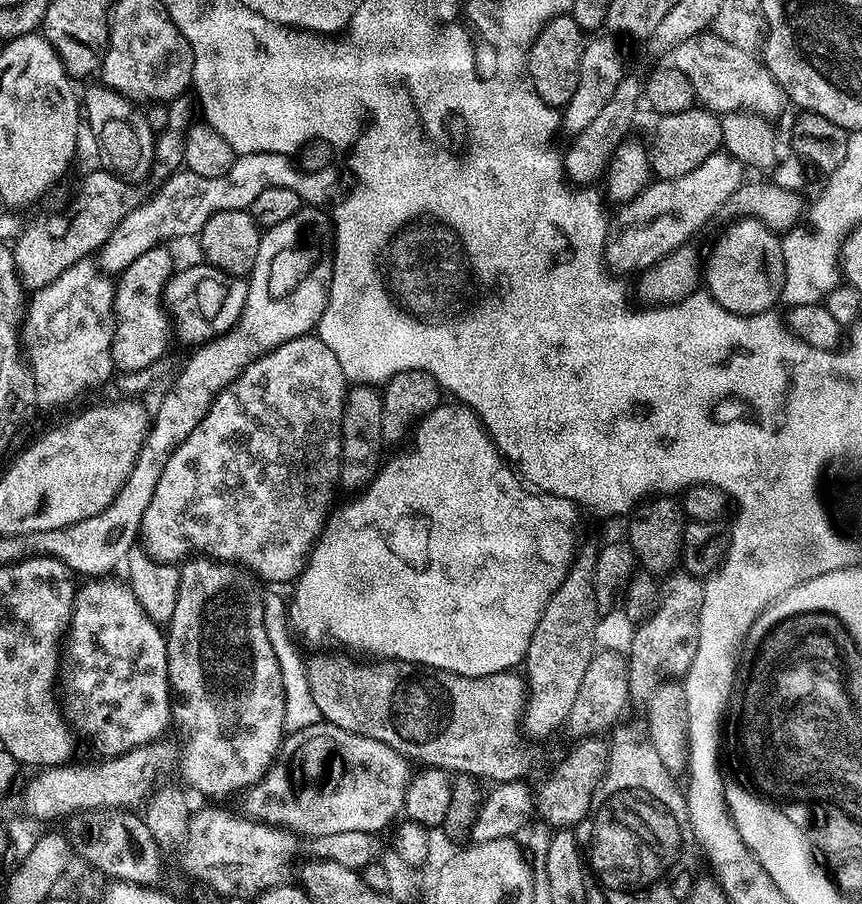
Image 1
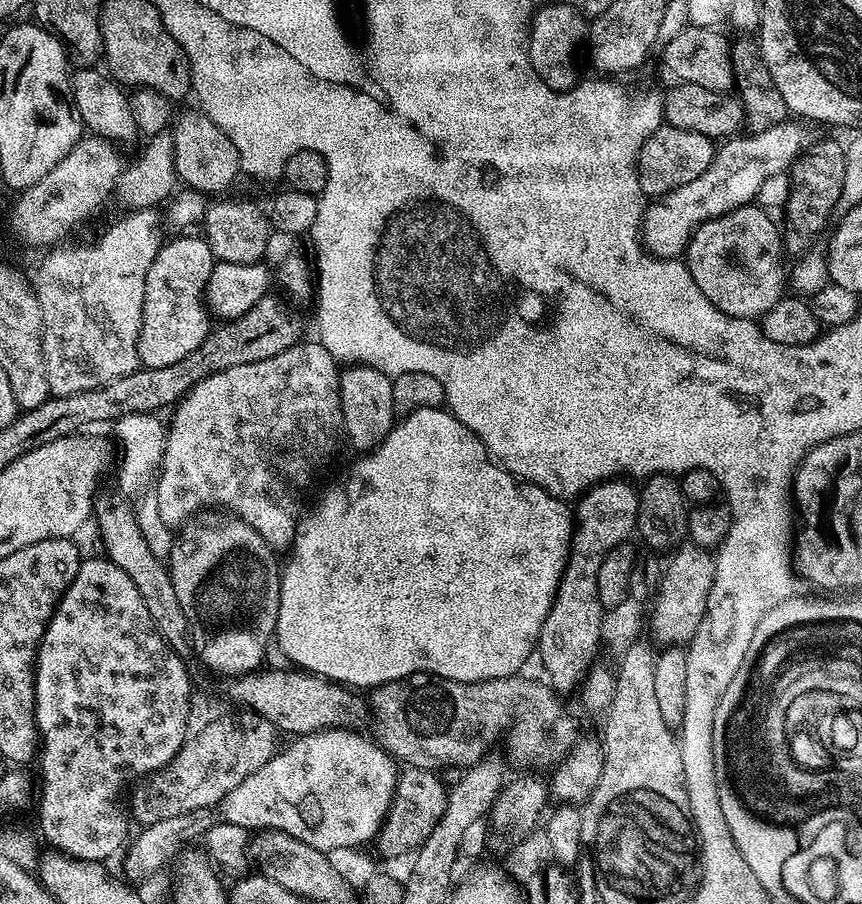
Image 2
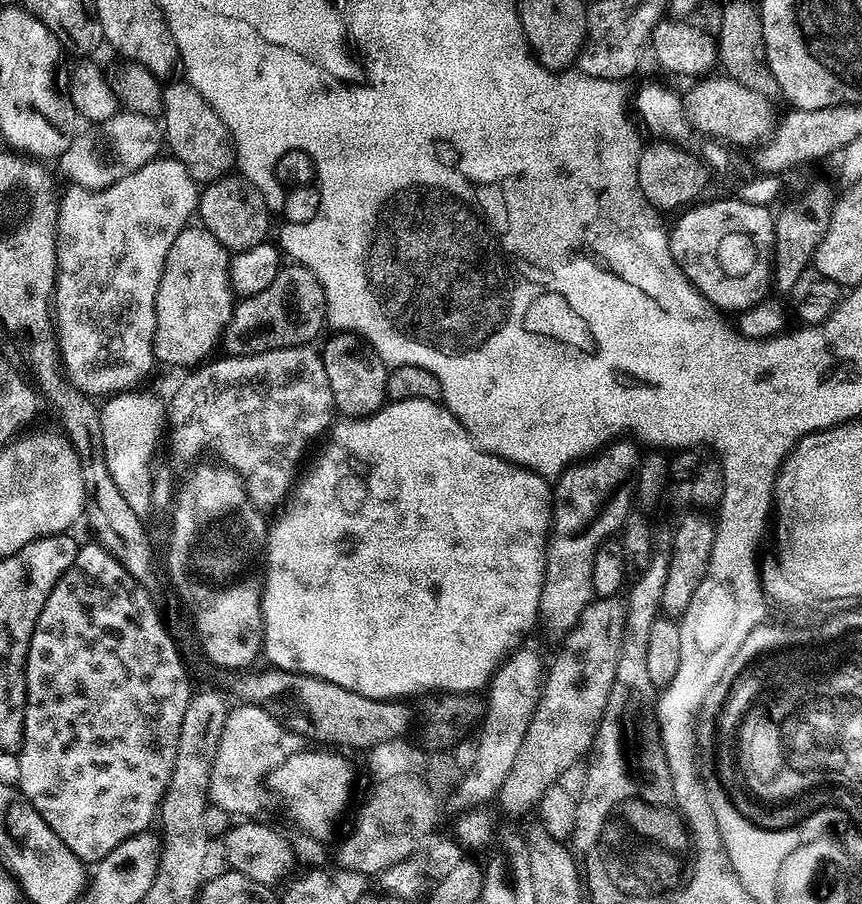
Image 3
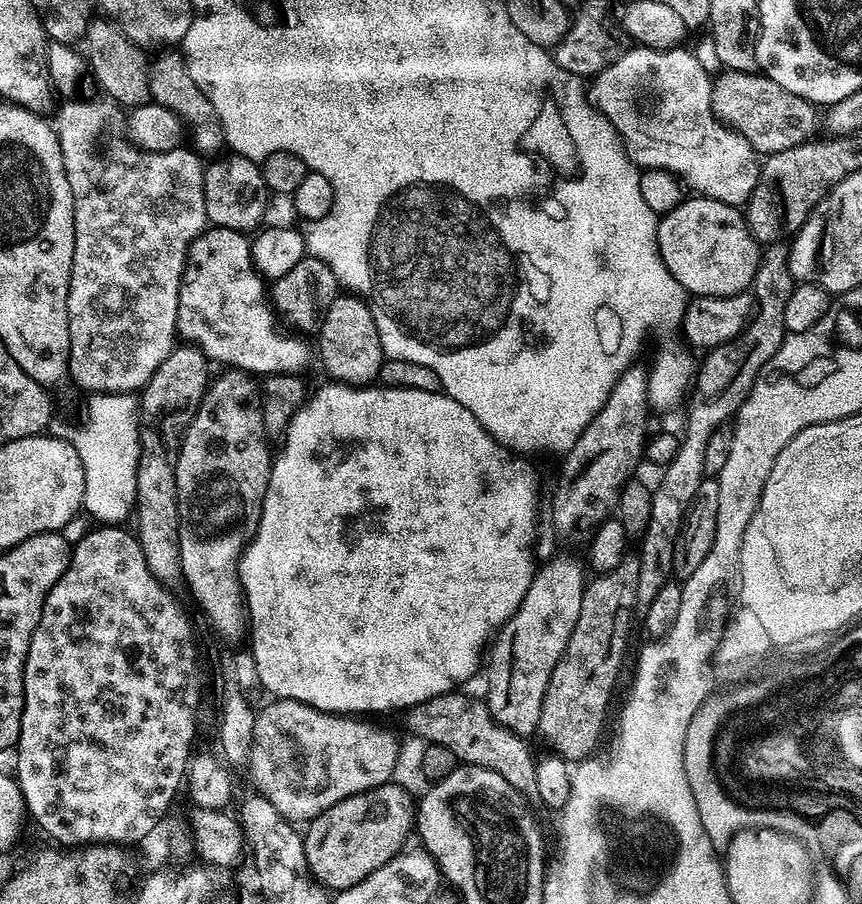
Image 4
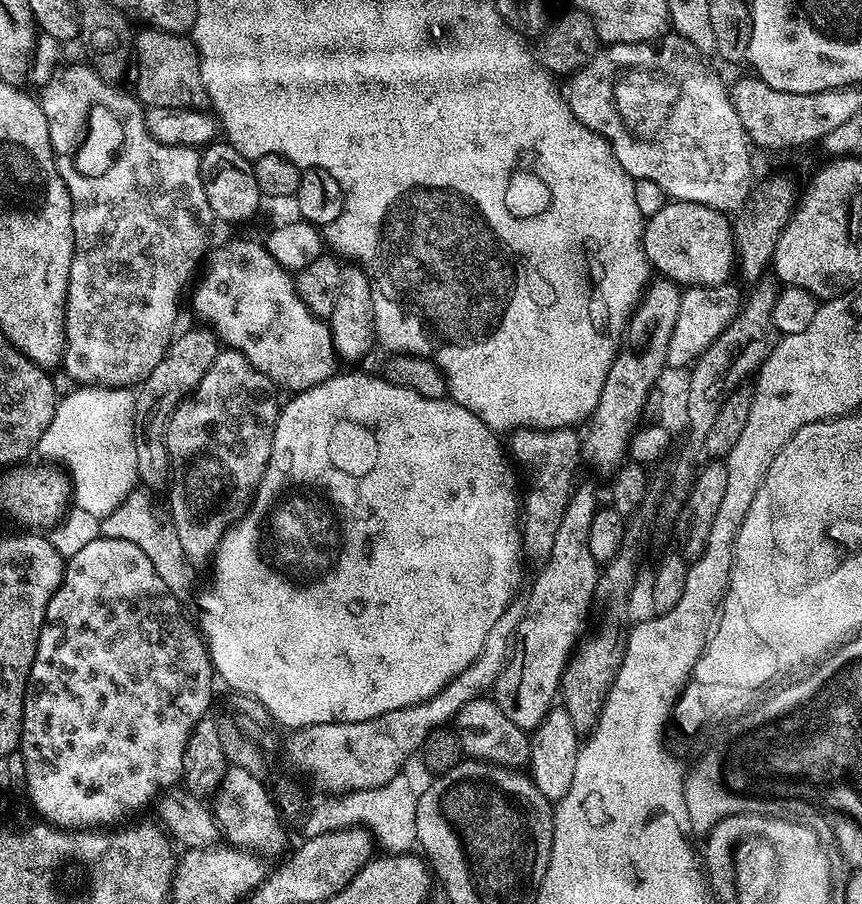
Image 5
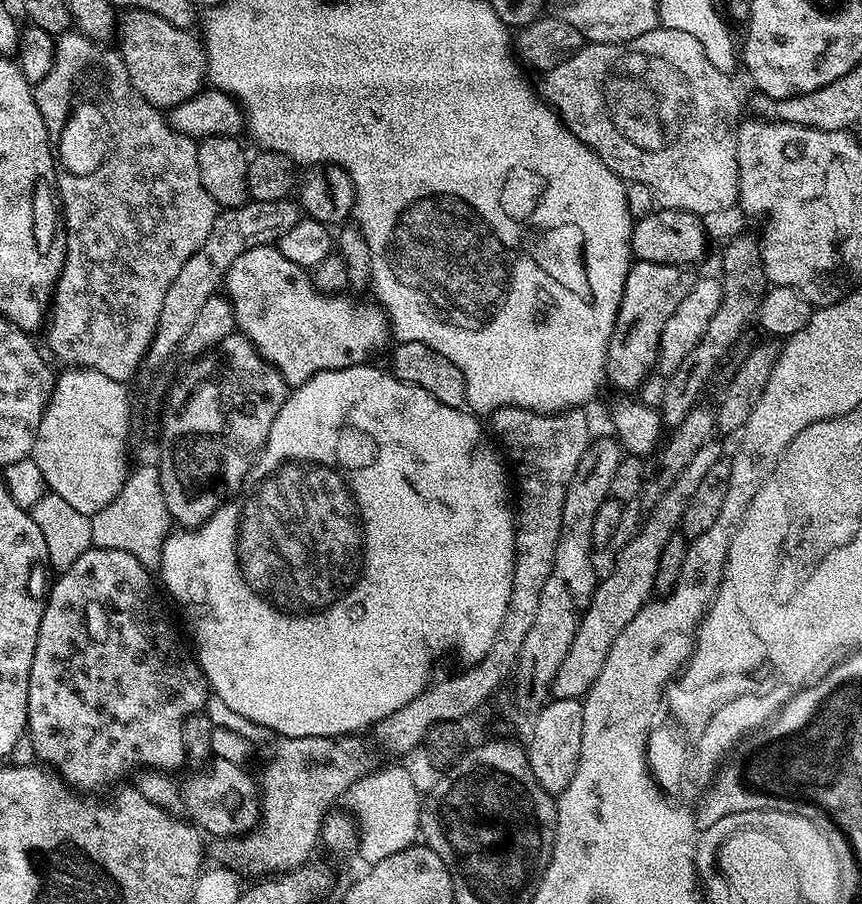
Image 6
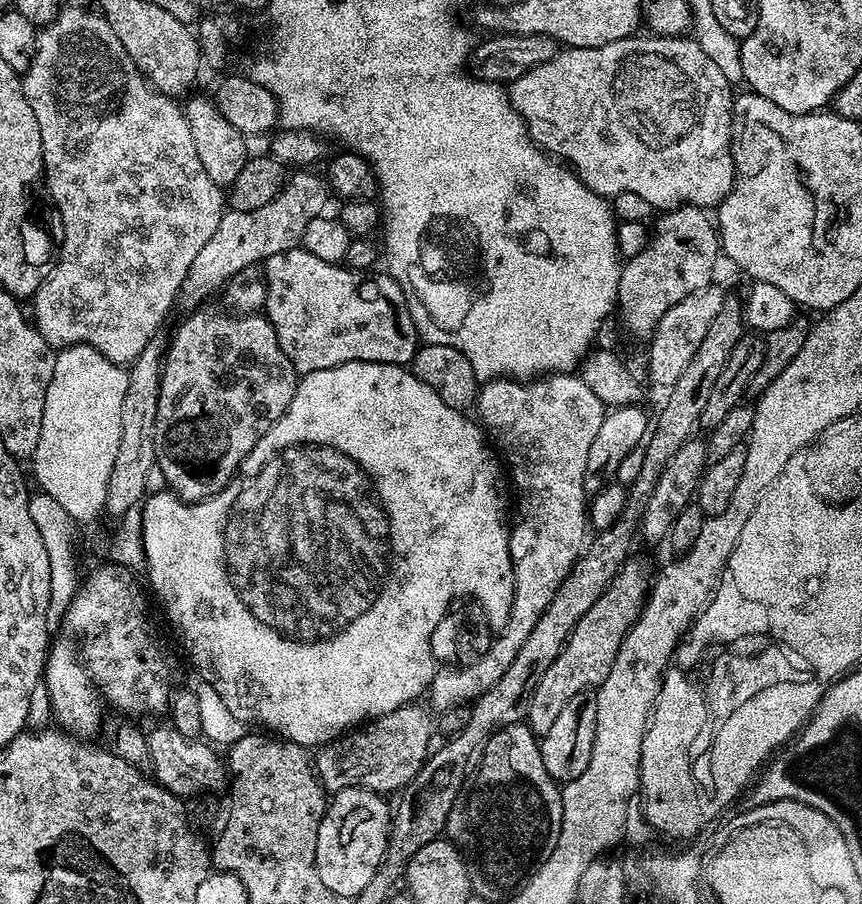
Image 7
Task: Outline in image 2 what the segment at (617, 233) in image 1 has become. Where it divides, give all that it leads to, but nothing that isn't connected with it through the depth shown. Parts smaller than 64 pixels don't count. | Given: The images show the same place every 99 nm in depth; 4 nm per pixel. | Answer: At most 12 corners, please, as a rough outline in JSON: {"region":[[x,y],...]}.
{"region":[[789,118],[715,149],[645,207],[642,243],[679,257],[700,224],[753,203],[814,136]]}

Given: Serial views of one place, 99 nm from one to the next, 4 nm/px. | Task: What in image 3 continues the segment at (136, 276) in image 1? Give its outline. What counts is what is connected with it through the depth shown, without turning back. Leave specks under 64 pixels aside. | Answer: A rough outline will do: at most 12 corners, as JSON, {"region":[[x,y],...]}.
{"region":[[203,226],[174,238],[154,354],[192,370],[232,317],[228,249]]}

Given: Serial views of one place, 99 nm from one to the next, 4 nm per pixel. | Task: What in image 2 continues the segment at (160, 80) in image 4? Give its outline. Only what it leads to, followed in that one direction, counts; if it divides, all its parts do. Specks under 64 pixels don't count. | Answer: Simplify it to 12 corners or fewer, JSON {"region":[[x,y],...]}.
{"region":[[203,112],[175,117],[181,185],[224,194],[241,175],[230,138]]}

